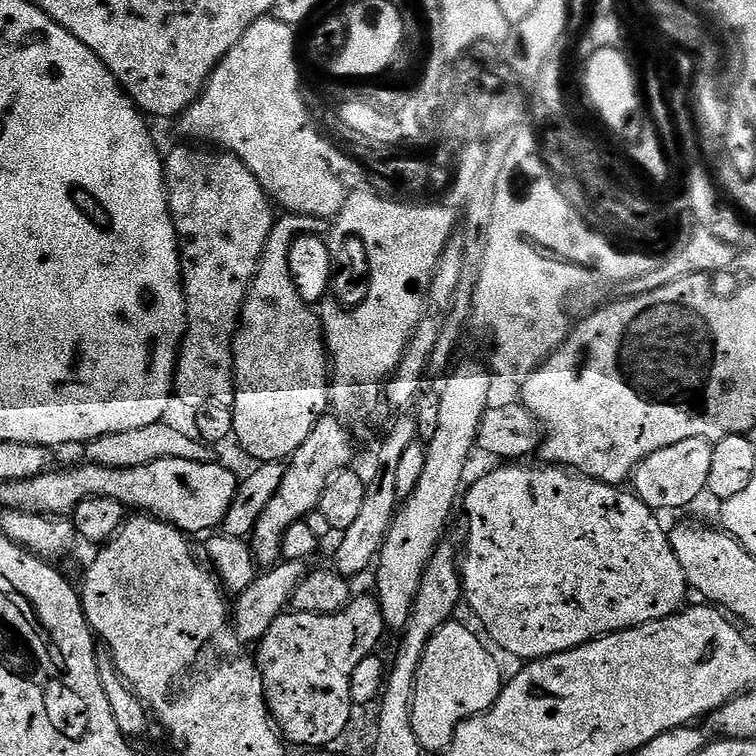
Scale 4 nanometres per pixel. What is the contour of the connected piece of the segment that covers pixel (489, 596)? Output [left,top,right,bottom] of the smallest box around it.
[459,466,690,662]

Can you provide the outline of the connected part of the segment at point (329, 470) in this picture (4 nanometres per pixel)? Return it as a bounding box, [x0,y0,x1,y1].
[250,415,352,569]

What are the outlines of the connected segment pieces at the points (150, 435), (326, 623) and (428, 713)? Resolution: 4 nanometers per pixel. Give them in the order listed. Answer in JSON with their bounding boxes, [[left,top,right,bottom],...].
[[52,422,208,469],[254,595,385,748],[412,623,502,753]]

